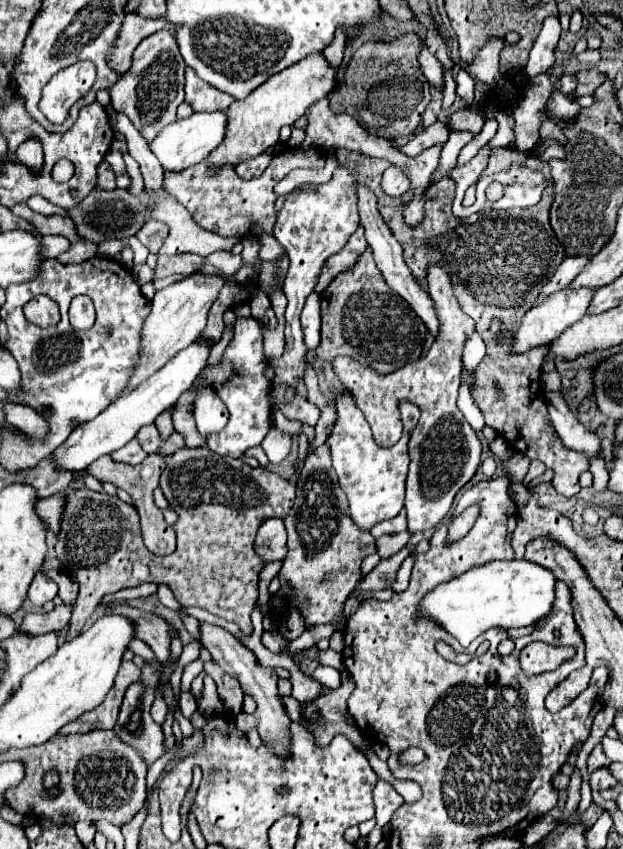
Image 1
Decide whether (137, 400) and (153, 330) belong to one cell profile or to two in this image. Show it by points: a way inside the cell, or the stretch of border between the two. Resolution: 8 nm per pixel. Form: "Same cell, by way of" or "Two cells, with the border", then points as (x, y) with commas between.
Two cells, with the border (123, 395), (130, 394), (138, 385), (141, 385), (141, 382), (148, 380), (148, 377), (151, 377), (161, 366), (167, 364), (177, 353)

